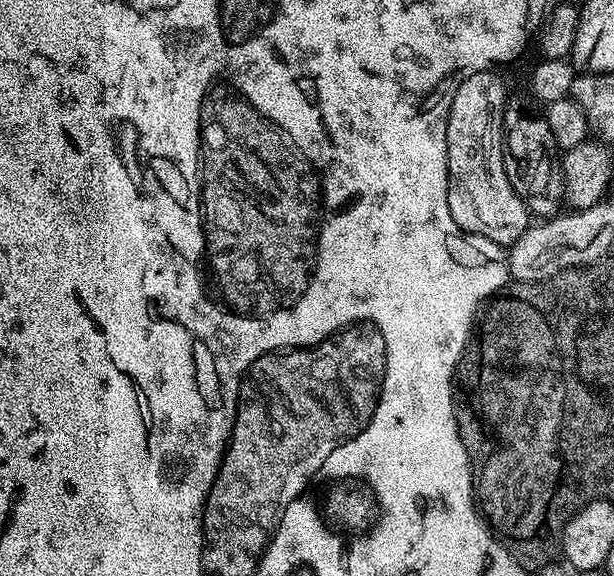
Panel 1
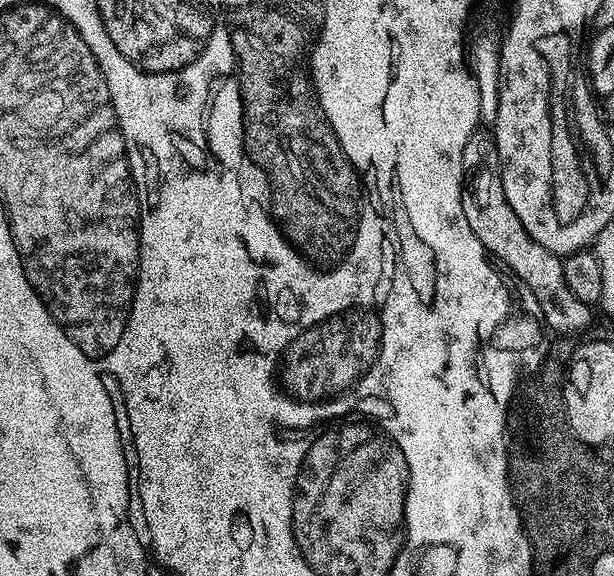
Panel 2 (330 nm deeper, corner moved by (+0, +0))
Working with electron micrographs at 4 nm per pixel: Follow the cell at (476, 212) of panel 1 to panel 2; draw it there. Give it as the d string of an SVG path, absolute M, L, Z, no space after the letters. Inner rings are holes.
M491 131L473 132L464 151L462 214L466 214L466 222L470 222L470 230L474 230L474 238L478 238L481 248L485 248L493 261L501 265L504 263L525 284L523 287L534 294L540 308L558 304L572 306L574 294L570 294L570 288L566 286L563 259L546 250L542 242L534 242L534 238L526 234L526 226L518 222L518 214L514 214L514 210L510 210L510 202L506 202L499 167L495 135Z

